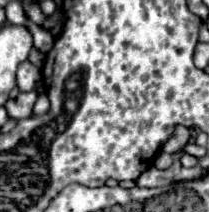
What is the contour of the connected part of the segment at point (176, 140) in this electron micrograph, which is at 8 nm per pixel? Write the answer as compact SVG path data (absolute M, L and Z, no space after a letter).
M177 125L177 129L175 129L175 133L171 135L171 139L163 145L163 151L165 153L177 153L179 149L183 149L185 147L185 143L189 141L189 128Z

